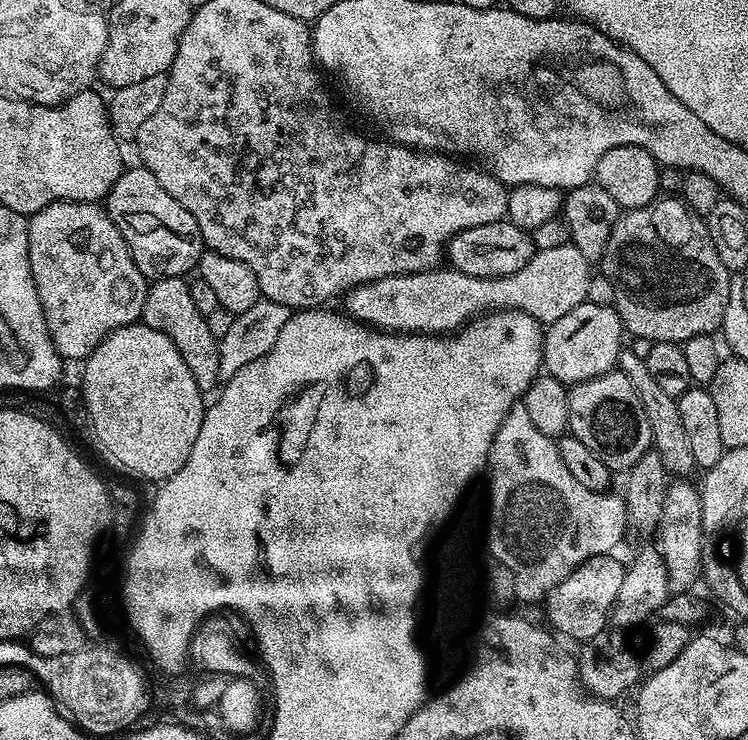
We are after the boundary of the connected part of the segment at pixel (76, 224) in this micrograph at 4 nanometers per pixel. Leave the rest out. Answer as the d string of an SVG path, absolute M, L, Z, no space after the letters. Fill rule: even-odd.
M59 200L34 213L28 220L28 261L32 281L42 302L48 333L65 361L83 361L111 332L140 320L149 281L133 262L118 226L114 226L99 203Z

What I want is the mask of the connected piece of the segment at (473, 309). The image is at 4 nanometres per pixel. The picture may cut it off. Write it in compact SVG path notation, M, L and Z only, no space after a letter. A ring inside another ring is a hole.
M569 242L554 249L533 251L530 262L526 262L522 270L487 280L467 276L448 266L378 278L350 289L342 300L343 311L373 330L397 334L451 334L483 317L483 312L500 314L505 310L517 314L525 312L530 319L541 320L541 325L547 326L588 300L588 268L590 261Z

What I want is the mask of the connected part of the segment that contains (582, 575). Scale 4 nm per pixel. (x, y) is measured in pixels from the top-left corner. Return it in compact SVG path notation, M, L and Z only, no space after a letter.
M612 554L591 556L581 562L574 571L563 576L548 592L547 623L561 637L569 636L570 639L576 640L575 642L587 642L601 635L609 627L614 598L618 596L618 589L622 586L625 570L625 565L619 564L614 557Z

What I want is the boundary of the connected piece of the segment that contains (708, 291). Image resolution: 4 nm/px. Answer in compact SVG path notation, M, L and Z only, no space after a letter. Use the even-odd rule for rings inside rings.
M664 194L659 198L650 201L641 208L629 208L621 211L620 217L616 220L616 225L612 228L610 238L606 242L604 259L602 261L602 275L614 286L614 307L620 315L620 322L625 333L633 332L636 336L641 336L647 342L670 342L680 344L681 342L694 338L695 335L712 334L721 327L723 322L723 311L726 309L727 296L730 294L730 273L722 258L718 258L718 250L714 250L714 242L708 233L708 226L703 215L697 214L684 203L683 199L672 194Z

